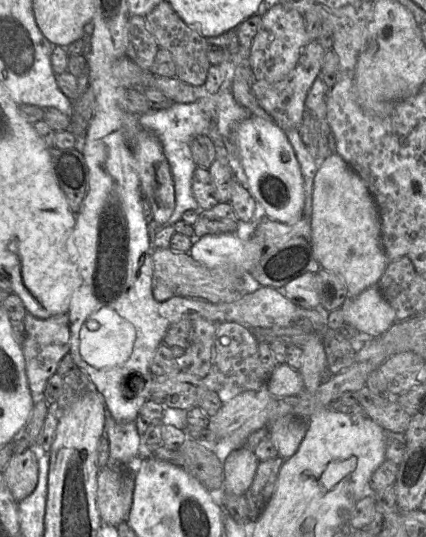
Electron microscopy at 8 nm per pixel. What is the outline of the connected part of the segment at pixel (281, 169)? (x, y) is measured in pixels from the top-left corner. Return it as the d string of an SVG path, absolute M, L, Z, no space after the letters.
M249 115L237 125L233 144L246 176L247 190L262 205L265 215L280 222L299 218L304 207L303 177L285 131L272 119Z

